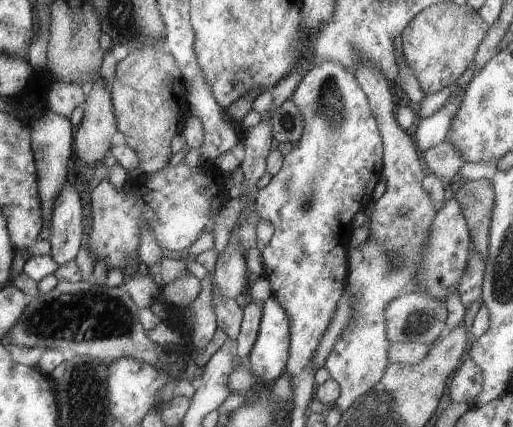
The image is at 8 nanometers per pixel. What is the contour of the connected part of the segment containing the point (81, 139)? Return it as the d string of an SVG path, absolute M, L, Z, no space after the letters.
M100 77L93 83L85 104L84 117L73 138L73 152L74 158L95 167L112 148L111 136L117 131L112 96Z

